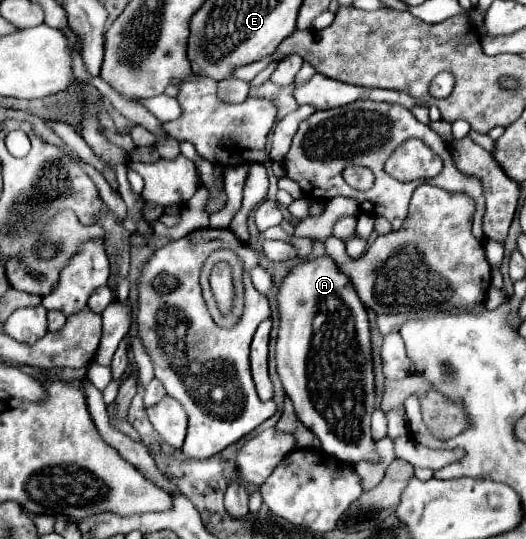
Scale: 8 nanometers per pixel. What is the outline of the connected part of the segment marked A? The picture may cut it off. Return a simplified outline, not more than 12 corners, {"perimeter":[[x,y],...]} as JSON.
{"perimeter":[[329,256],[279,284],[275,364],[339,462],[371,438],[371,324]]}

